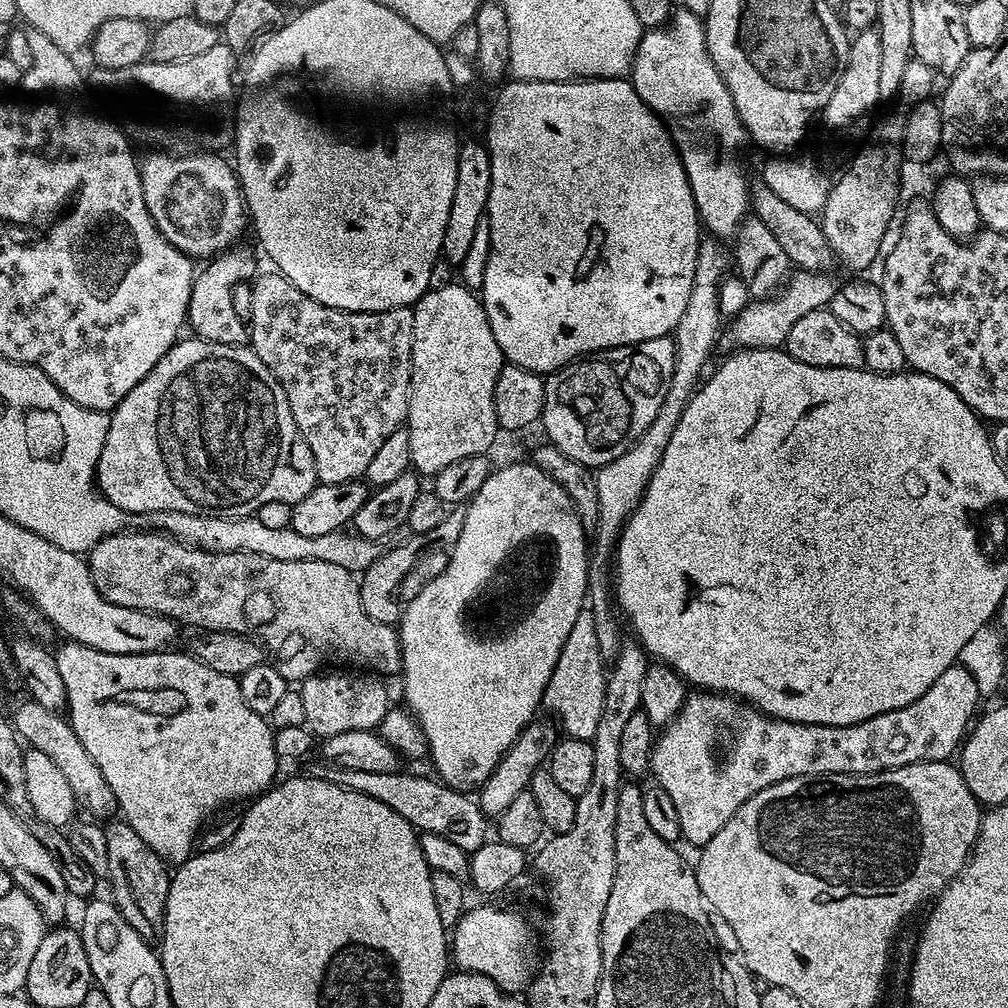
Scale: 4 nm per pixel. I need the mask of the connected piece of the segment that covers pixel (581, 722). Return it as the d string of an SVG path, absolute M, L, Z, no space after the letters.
M585 610L578 614L574 630L570 630L570 638L566 638L566 646L561 650L558 662L550 674L550 682L542 701L543 707L548 707L557 716L555 719L565 737L591 741L594 730L598 730L598 718L602 718L605 683L606 665L598 650L594 614Z

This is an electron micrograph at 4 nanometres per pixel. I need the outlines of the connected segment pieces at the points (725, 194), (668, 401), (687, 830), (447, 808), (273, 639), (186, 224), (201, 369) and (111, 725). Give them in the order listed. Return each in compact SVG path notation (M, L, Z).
M677 7L668 17L665 27L645 31L638 42L630 79L638 98L642 98L642 102L646 102L646 106L664 121L664 127L672 135L672 142L676 145L676 152L680 155L690 190L694 194L701 225L707 231L709 228L713 237L734 237L750 212L750 176L744 173L740 156L736 153L744 143L749 143L750 137L735 109L730 90L708 53L704 41L704 20L690 14L690 10Z
M712 238L700 241L700 253L694 270L694 286L690 290L690 302L686 302L686 311L678 321L674 333L676 349L674 350L674 374L670 378L670 386L666 390L666 398L662 398L662 406L658 406L658 414L650 426L622 454L622 458L614 458L614 462L606 462L595 469L596 485L600 493L599 523L615 524L613 531L620 533L624 521L632 515L633 509L640 504L644 491L648 488L648 480L660 464L662 454L666 450L666 442L670 442L670 434L674 434L674 426L678 426L678 418L692 401L702 377L704 367L712 356L712 350L722 336L722 317L720 315L720 282L725 279L724 252Z
M958 662L953 664L951 668L947 668L938 678L938 682L934 682L934 686L930 686L930 690L926 690L926 694L922 694L922 698L910 702L910 706L902 706L898 710L890 710L886 714L878 714L874 718L866 718L866 722L858 722L850 726L818 726L817 724L786 722L773 716L767 716L759 708L753 708L751 704L731 694L717 694L711 690L692 690L685 695L684 705L679 714L655 737L652 746L652 767L650 772L651 775L656 775L655 783L658 787L666 790L666 794L670 794L670 798L674 801L674 806L678 806L678 822L680 823L681 837L685 841L688 839L690 843L696 844L695 846L703 846L706 842L710 842L710 838L714 838L714 834L718 834L718 830L722 830L722 826L726 826L726 822L730 822L732 815L750 797L758 794L758 790L766 790L766 786L774 786L786 778L817 776L818 774L846 774L847 772L855 772L857 774L865 772L890 772L893 768L901 768L907 764L917 764L923 760L948 760L951 757L951 752L953 751L953 755L961 747L962 741L965 739L974 717L977 715L976 707L980 703L982 703L982 697L978 690L978 682L974 680L974 674L970 674L970 670L966 670Z
M320 758L306 768L306 772L322 782L337 784L346 790L354 790L358 794L374 798L377 802L383 802L385 806L390 806L390 810L402 814L402 818L406 818L406 822L410 822L417 833L439 834L440 837L454 842L454 846L462 846L462 850L469 854L478 851L489 839L490 820L480 809L479 803L469 793L460 792L431 775L411 776L407 770L370 774L366 770L350 770Z
M129 530L119 532L113 536L102 538L87 553L88 569L94 578L94 586L98 586L98 594L106 598L106 602L114 602L114 606L126 606L134 610L152 612L155 616L169 616L176 621L177 625L189 624L192 628L200 628L204 632L237 632L243 636L251 636L264 645L265 653L270 657L271 663L282 674L282 678L289 682L302 682L308 676L315 676L325 666L332 666L337 660L337 665L351 666L356 670L367 670L372 674L379 674L381 677L389 678L401 671L404 666L404 653L400 650L400 637L395 631L390 630L389 625L374 622L366 610L362 610L362 598L358 595L358 588L355 583L348 584L350 573L342 566L334 566L329 560L279 560L253 552L207 552L201 548L191 548L181 540L176 540L170 535L155 530Z
M189 152L186 156L170 154L152 154L140 162L143 197L150 216L154 218L159 232L179 252L191 256L194 260L215 258L227 251L241 239L244 228L248 228L250 217L244 202L243 192L233 167L212 152Z
M199 338L181 339L164 357L156 363L154 370L118 402L118 406L110 413L110 430L106 430L106 442L102 446L102 454L95 457L96 479L94 481L100 493L114 506L123 512L169 512L178 510L182 514L195 516L234 516L245 517L256 513L266 502L286 502L297 504L310 490L317 486L314 458L310 454L310 446L302 438L298 426L294 422L294 414L290 414L290 402L282 390L282 386L266 370L266 366L256 357L251 347L226 346L225 344L212 344L209 340Z
M71 642L55 649L58 674L62 674L68 691L66 716L74 734L86 746L90 758L98 762L102 778L110 782L119 815L154 854L172 866L183 864L193 855L192 843L200 827L223 804L236 799L248 802L268 791L277 779L278 765L274 729L265 717L246 706L239 679L218 674L195 656L176 651L123 656Z

